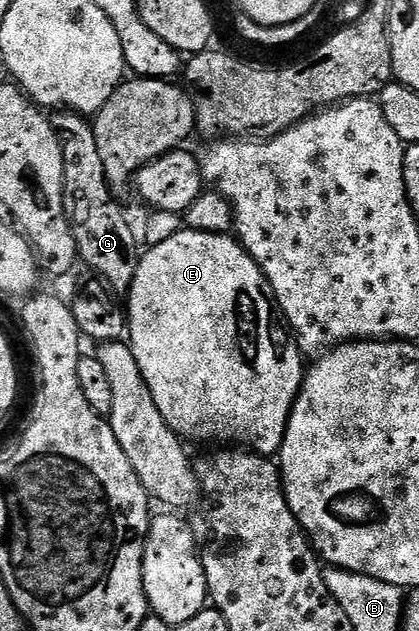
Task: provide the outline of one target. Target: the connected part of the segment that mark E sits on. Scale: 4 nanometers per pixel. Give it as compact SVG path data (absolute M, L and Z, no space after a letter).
M181 229L168 238L168 241L151 246L147 251L147 255L145 252L138 260L136 277L128 292L130 303L127 302L125 308L128 320L128 342L136 357L136 365L140 365L140 373L152 393L152 401L156 401L156 409L160 409L160 417L164 417L164 421L183 441L199 439L202 443L218 443L214 445L241 445L260 455L277 456L282 450L282 442L286 436L286 426L290 420L294 402L297 401L298 393L302 389L304 352L298 346L297 338L284 322L278 304L274 302L274 293L270 290L270 284L266 282L260 265L256 265L256 261L233 234L217 235Z

